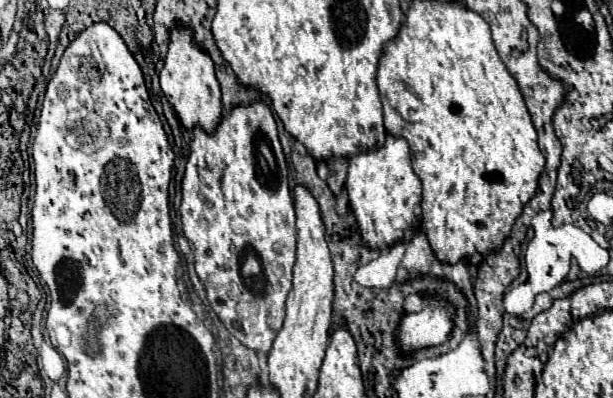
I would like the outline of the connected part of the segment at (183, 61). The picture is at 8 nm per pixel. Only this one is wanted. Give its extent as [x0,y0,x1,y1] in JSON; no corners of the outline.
[159,23,221,131]

